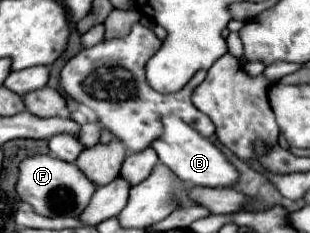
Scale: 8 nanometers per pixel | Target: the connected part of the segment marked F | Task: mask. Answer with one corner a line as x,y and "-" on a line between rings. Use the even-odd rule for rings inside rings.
36,154
18,164
16,194
40,216
78,216
88,204
92,190
96,190
96,186
74,164
56,160
54,156

